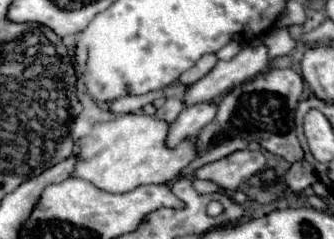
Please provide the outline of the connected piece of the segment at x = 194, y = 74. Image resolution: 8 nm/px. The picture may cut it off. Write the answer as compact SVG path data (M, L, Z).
M203 55L191 69L187 69L181 77L179 77L179 83L183 85L191 85L195 81L199 81L201 77L205 77L217 63L217 57L215 55Z

